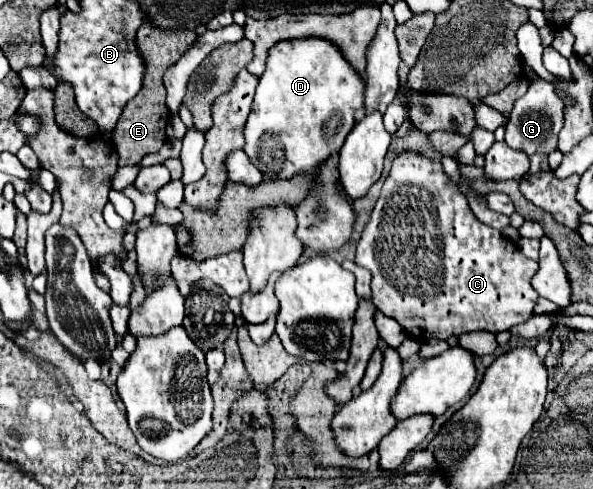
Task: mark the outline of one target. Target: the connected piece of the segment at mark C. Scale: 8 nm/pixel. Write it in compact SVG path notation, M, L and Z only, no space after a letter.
M413 151L395 157L371 219L357 243L355 263L373 275L371 291L375 307L393 317L415 341L449 339L451 335L469 331L507 331L527 321L539 299L531 287L539 265L523 257L513 239L481 223L471 213L465 195L451 183L441 161Z

